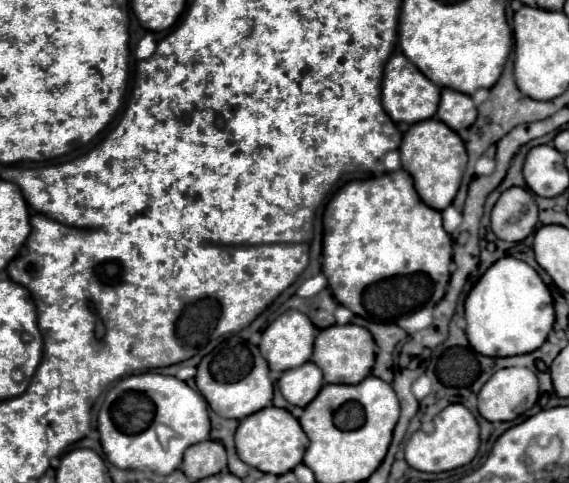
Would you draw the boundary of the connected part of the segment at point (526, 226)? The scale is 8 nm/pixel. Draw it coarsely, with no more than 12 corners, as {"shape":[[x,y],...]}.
{"shape":[[508,188],[492,208],[500,240],[534,232],[538,206],[526,188]]}

